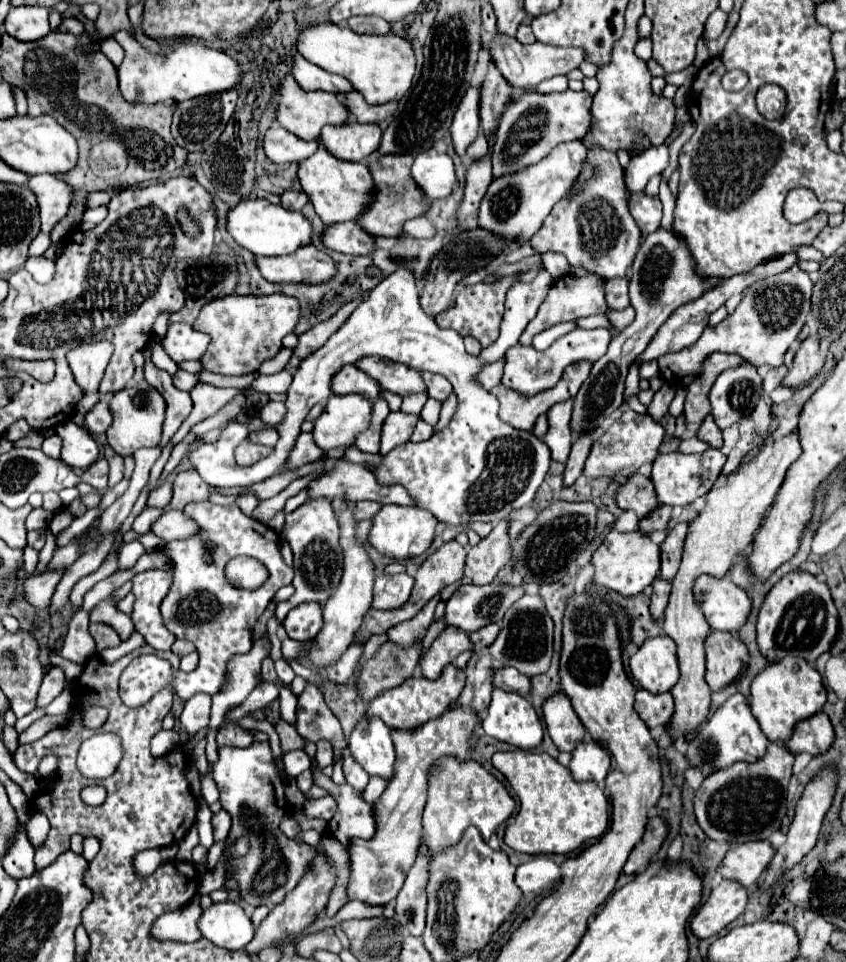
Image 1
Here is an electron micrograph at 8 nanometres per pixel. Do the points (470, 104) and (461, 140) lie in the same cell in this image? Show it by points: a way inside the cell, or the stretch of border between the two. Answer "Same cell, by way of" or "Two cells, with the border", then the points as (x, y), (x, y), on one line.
Same cell, by way of (460, 135)

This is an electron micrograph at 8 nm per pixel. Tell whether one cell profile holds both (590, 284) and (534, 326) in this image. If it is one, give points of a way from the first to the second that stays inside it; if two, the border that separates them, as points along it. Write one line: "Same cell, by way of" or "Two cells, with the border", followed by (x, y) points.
Same cell, by way of (558, 303)

